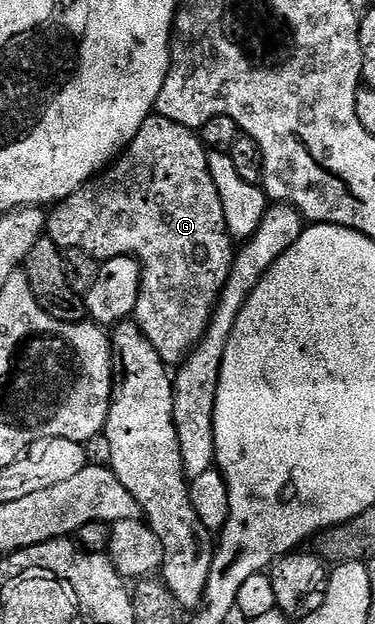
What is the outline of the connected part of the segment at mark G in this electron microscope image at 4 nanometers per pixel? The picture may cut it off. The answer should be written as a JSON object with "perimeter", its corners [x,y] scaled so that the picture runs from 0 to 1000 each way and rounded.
{"perimeter":[[[419,183],[379,197],[363,221],[291,268],[131,335],[120,377],[160,399],[224,401],[264,420],[352,410],[379,425],[373,478],[352,513],[448,587],[483,583],[549,534],[629,409],[629,386],[597,356],[597,329],[555,272],[555,239],[536,216]]]}

